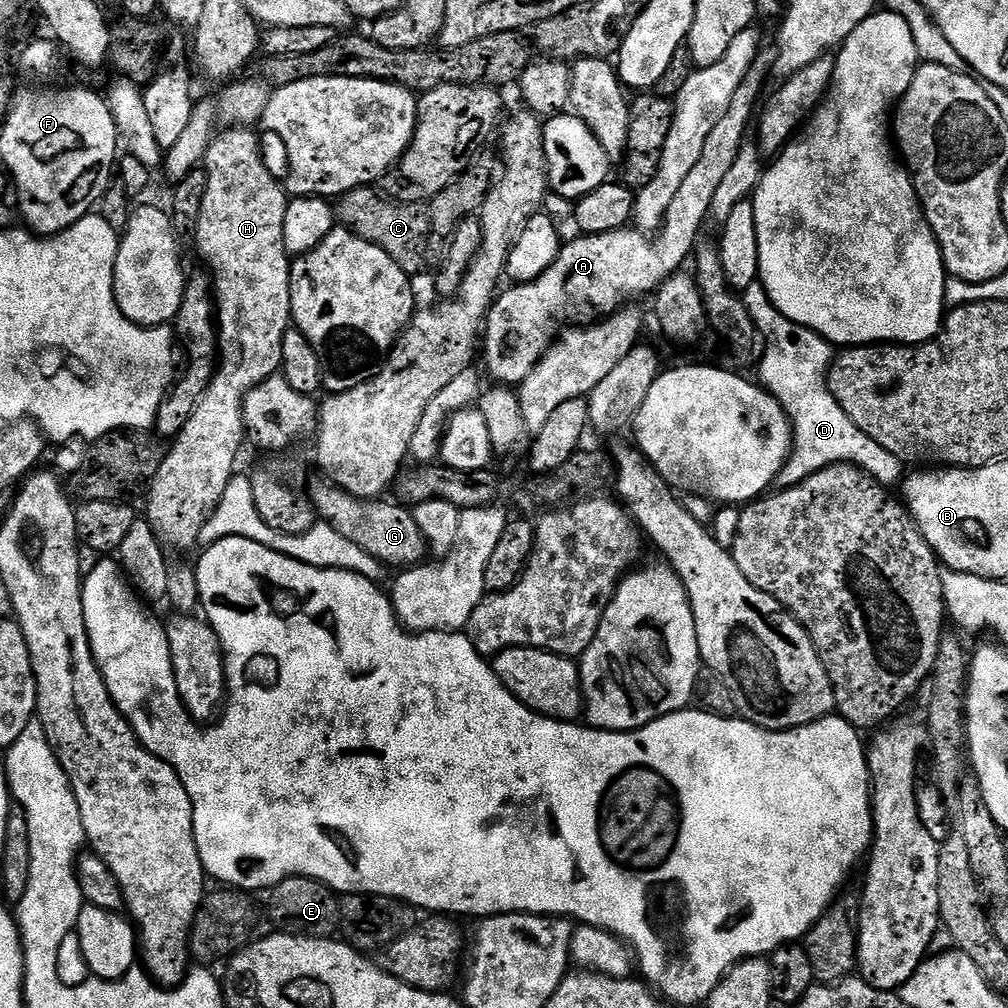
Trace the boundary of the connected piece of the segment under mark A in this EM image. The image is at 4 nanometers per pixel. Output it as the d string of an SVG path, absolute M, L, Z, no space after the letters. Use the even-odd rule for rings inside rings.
M761 51L744 75L738 90L734 90L734 98L730 98L726 114L718 118L718 126L710 130L710 138L706 138L706 146L702 146L698 162L690 174L686 174L686 182L682 182L678 194L674 194L670 210L666 210L664 215L664 223L655 233L656 241L639 230L581 234L561 247L556 261L538 279L528 284L513 283L508 286L512 288L505 287L497 295L488 312L486 335L482 340L482 360L484 356L484 368L492 382L500 386L518 386L552 347L558 336L556 327L559 324L587 325L593 319L592 308L601 312L601 317L611 317L621 311L625 302L632 302L635 296L655 293L669 276L685 267L684 259L693 255L700 227L704 219L709 219L714 194L718 194L722 178L729 172L730 166L734 166L734 158L738 158L749 137L758 112L756 102L760 95L761 98L765 95L764 83L773 68L773 53Z

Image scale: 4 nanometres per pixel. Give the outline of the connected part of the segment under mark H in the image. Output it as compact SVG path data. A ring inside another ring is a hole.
M224 130L213 139L211 146L208 148L206 157L206 175L205 196L202 198L201 217L198 220L197 238L194 241L194 247L200 251L202 259L208 263L207 271L214 277L214 307L218 321L218 363L216 372L212 375L212 381L206 386L190 422L182 426L182 430L171 441L167 449L162 466L158 466L158 474L154 474L152 483L146 489L146 501L148 500L148 513L146 519L148 524L154 530L154 534L160 539L160 543L165 549L176 552L184 552L187 548L192 548L199 542L200 536L205 535L208 524L213 516L221 511L224 495L228 489L228 483L233 480L236 468L236 459L240 456L240 447L246 444L246 433L244 430L244 399L254 386L258 386L266 378L277 375L281 371L280 363L282 362L282 342L286 334L293 327L292 322L292 260L284 250L284 239L282 238L282 225L286 222L286 210L288 209L289 195L281 181L272 177L270 169L264 165L264 152L260 149L260 140L255 136L252 130Z

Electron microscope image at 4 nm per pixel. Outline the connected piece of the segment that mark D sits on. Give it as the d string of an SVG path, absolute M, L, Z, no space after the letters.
M757 282L748 287L742 294L742 299L757 333L762 337L762 351L758 356L759 383L780 403L782 410L788 415L788 421L792 423L792 453L779 474L779 487L793 488L806 477L827 468L829 464L855 464L878 484L899 485L906 472L902 461L894 458L890 450L882 450L882 446L878 446L874 438L862 434L862 430L858 430L858 426L850 422L846 410L838 406L834 394L828 392L828 365L829 357L834 352L833 345L823 336L807 331L800 324L792 324L792 333L788 340L784 340L784 315L773 306L762 284Z

